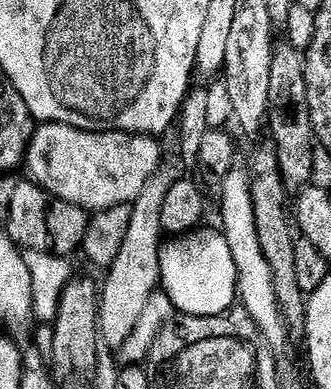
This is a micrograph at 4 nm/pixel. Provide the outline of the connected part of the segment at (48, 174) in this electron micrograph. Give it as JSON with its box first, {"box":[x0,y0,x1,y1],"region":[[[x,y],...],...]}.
{"box":[27,122,160,213],"region":[[[44,122],[28,144],[27,175],[51,196],[98,213],[110,206],[132,204],[140,197],[146,182],[160,169],[160,142],[141,132],[87,132]]]}

